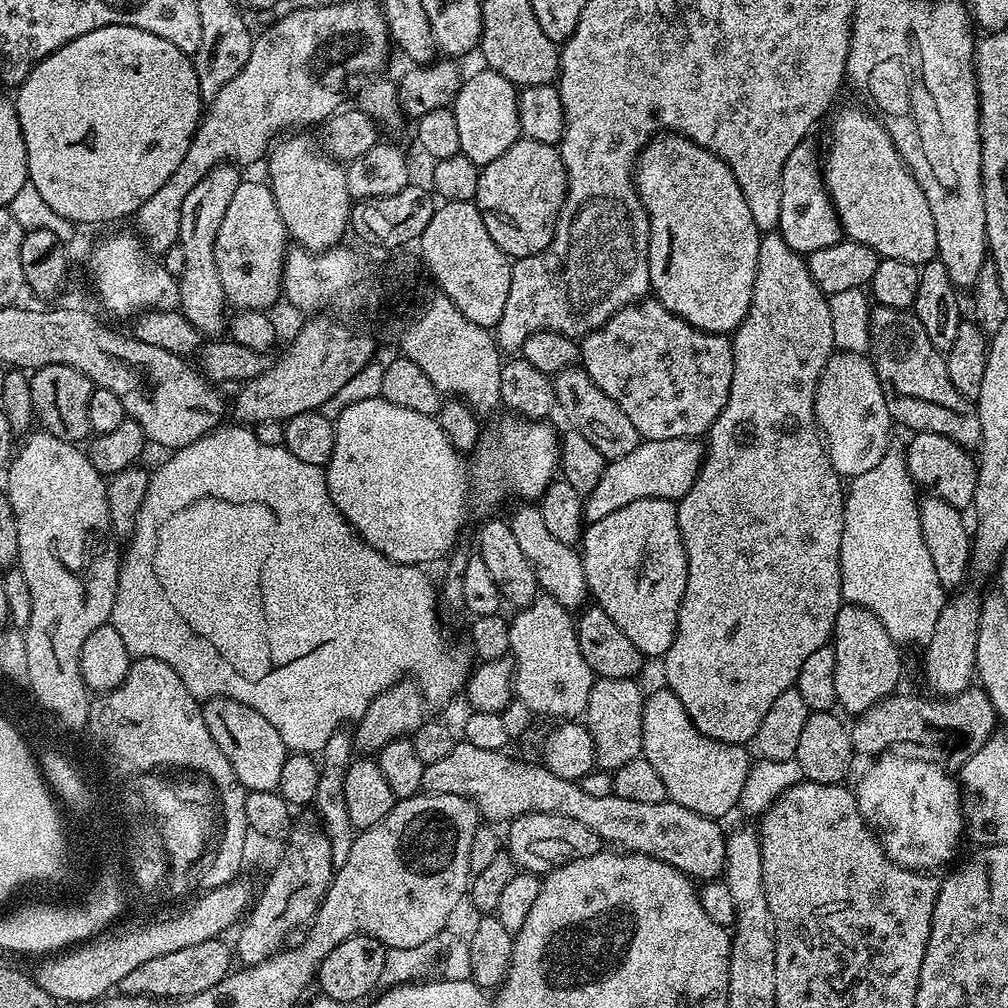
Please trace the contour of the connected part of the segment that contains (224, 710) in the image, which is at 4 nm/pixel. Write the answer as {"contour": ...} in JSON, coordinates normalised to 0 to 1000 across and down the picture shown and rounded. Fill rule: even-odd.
{"contour":[[[209,690],[207,694],[201,695],[200,701],[204,724],[208,724],[208,732],[216,736],[216,744],[220,744],[228,760],[232,760],[236,776],[240,776],[240,780],[247,786],[275,785],[280,772],[280,756],[284,756],[288,748],[276,724],[272,724],[272,720],[268,720],[268,716],[264,716],[256,704],[223,690]]]}

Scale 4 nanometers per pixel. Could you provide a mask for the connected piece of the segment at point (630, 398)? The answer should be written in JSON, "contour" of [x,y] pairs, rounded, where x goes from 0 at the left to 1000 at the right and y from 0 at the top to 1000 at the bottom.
{"contour":[[[640,296],[613,307],[598,323],[578,334],[574,343],[574,360],[579,368],[589,375],[598,389],[613,399],[613,403],[617,403],[617,411],[629,419],[631,428],[640,437],[697,434],[722,398],[728,371],[725,336],[712,329],[697,329],[685,323],[675,313],[658,306],[650,296]]]}

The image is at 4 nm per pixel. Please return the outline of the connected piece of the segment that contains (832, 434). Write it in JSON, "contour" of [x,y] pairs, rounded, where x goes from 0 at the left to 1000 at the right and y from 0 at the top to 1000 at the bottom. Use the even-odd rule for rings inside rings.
{"contour":[[[826,348],[810,384],[808,407],[810,423],[821,445],[825,464],[834,474],[859,470],[859,466],[867,466],[867,462],[875,458],[886,436],[887,418],[875,391],[869,364],[860,352]]]}

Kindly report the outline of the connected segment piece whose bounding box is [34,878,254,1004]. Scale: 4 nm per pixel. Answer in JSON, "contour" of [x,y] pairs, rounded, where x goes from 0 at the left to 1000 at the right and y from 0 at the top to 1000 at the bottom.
{"contour":[[[242,871],[229,873],[215,881],[207,881],[201,887],[203,889],[196,890],[188,901],[181,902],[179,909],[151,913],[148,917],[131,915],[125,919],[128,921],[115,919],[92,929],[90,933],[75,937],[73,942],[63,942],[41,951],[41,956],[34,963],[36,975],[55,994],[64,992],[67,996],[87,996],[90,992],[98,993],[119,977],[125,966],[152,950],[161,950],[161,946],[170,946],[221,930],[225,921],[233,922],[239,916],[252,893],[252,881],[250,885]]]}

